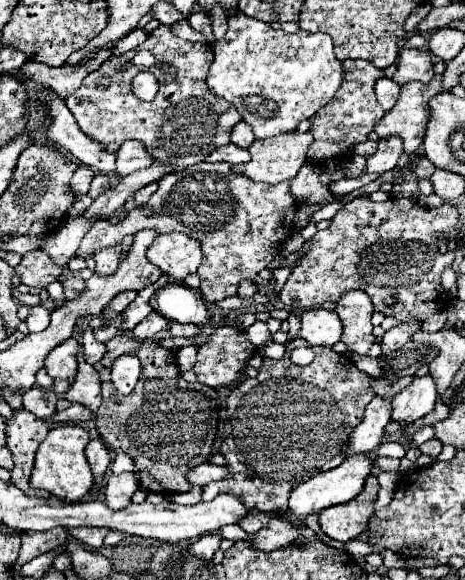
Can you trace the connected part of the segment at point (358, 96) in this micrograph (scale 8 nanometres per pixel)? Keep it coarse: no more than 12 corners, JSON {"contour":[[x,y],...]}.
{"contour":[[342,63],[336,97],[310,119],[306,163],[346,161],[382,119],[384,71]]}

